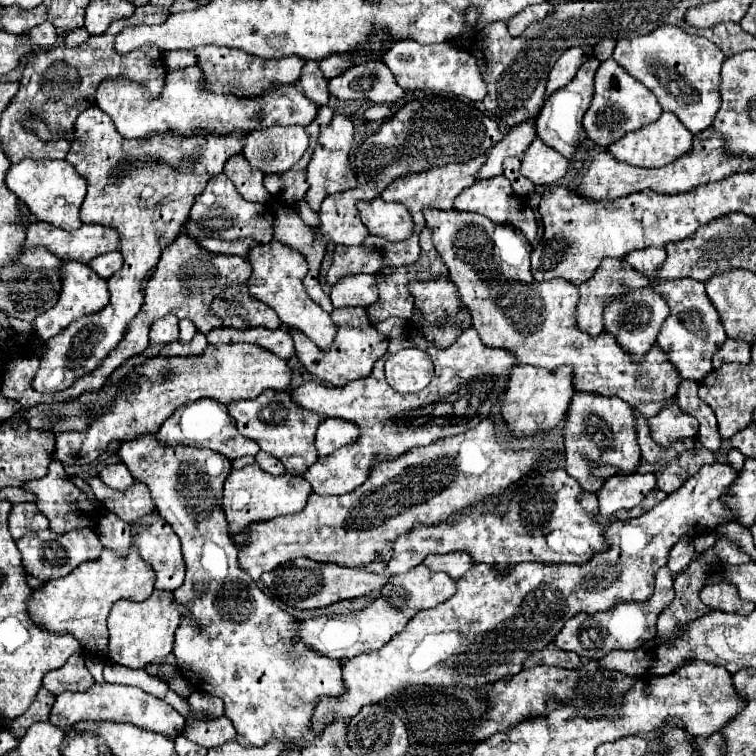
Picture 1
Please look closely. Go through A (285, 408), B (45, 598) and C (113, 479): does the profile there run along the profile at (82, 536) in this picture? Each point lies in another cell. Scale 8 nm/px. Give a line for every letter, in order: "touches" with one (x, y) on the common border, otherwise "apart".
A: apart
B: touches (75, 568)
C: apart

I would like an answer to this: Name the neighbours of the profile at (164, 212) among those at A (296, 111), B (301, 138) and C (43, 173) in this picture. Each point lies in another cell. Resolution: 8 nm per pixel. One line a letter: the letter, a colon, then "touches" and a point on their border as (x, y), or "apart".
A: touches (161, 133)
B: touches (242, 145)
C: touches (86, 186)

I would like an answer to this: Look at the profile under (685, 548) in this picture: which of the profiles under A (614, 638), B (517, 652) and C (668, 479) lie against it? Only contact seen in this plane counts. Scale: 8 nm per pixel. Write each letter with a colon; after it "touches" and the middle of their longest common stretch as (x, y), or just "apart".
A: touches (669, 570)
B: touches (673, 544)
C: apart

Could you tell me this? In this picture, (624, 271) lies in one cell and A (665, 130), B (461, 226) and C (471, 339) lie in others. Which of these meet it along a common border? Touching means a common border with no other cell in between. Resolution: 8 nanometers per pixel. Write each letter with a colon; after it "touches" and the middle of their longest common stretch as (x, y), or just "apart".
A: apart
B: touches (576, 321)
C: apart

